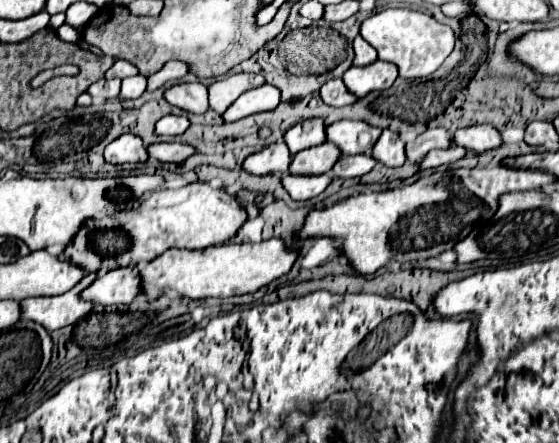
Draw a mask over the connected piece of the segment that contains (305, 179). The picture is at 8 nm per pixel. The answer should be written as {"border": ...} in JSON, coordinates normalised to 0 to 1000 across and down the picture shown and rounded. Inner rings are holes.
{"border":[[[508,395],[504,400],[508,427],[530,454],[547,454],[547,449],[569,445],[590,413],[594,413],[594,404],[587,395],[558,395],[558,400],[551,400],[551,395]]]}

